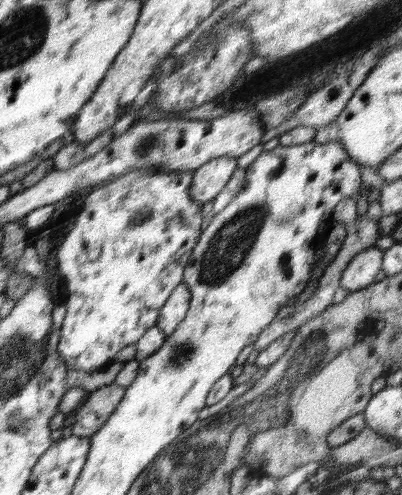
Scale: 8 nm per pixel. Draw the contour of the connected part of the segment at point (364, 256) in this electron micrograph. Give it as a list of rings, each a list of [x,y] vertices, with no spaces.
[[[374,245],[356,254],[342,272],[340,287],[354,293],[374,284],[376,276],[378,276],[380,270],[383,270],[385,253]]]

